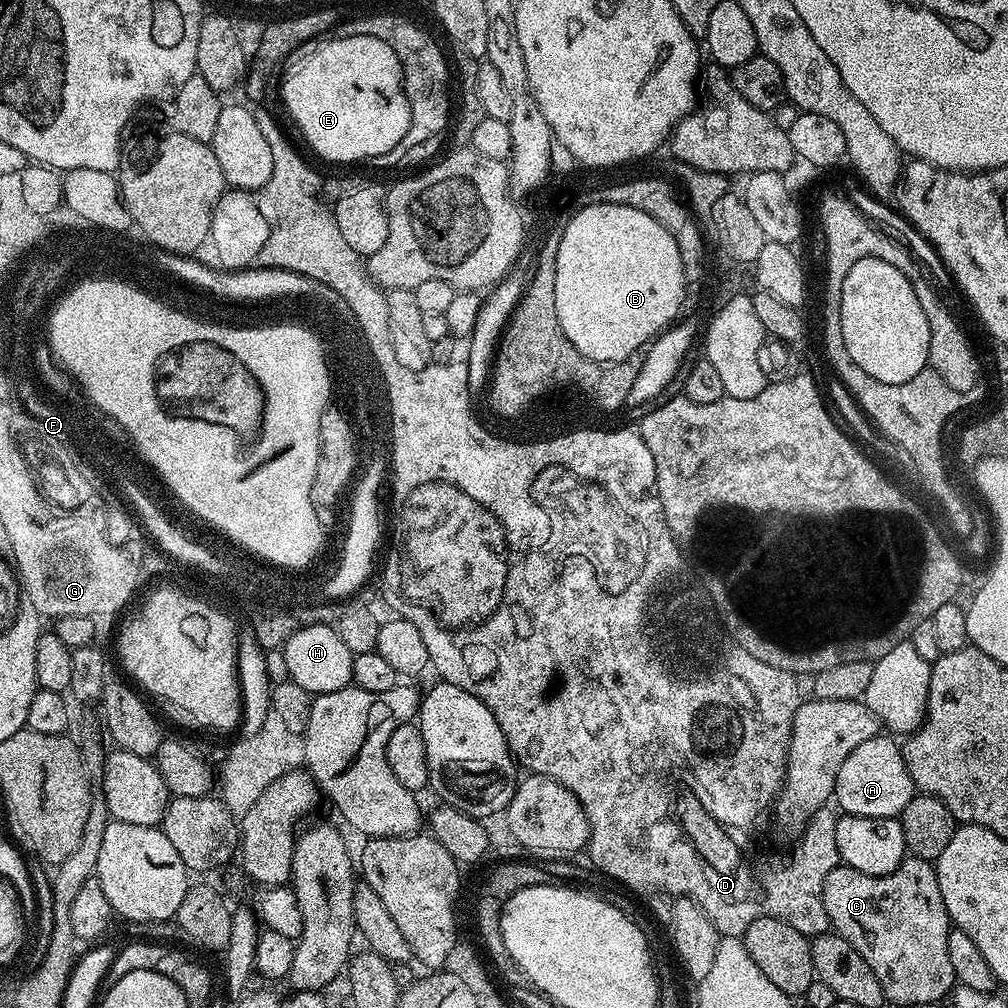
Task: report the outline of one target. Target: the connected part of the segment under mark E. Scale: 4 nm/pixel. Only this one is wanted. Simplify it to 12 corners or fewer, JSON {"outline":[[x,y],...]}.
{"outline":[[332,34],[284,61],[278,96],[322,159],[395,153],[398,54]]}

